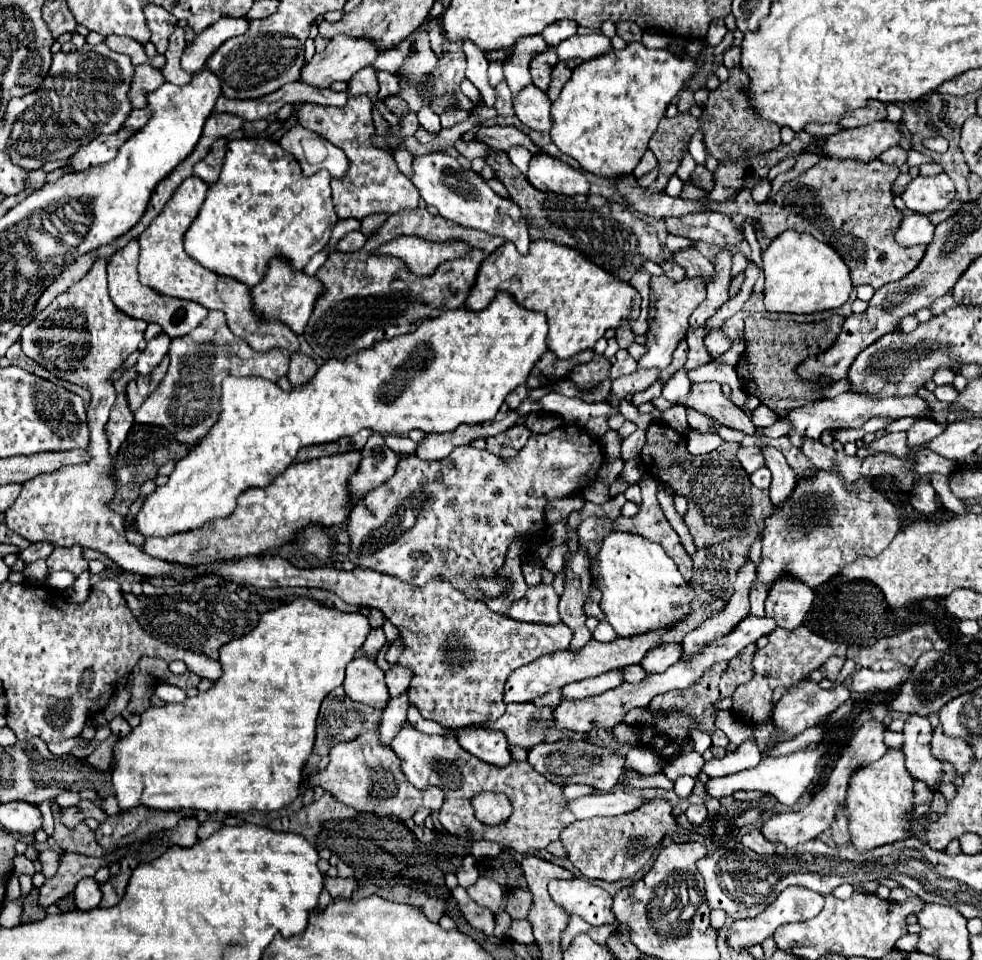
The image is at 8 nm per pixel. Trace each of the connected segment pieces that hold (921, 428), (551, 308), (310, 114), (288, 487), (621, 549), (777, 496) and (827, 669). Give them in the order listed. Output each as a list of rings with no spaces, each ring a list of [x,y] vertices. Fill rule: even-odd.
[[[918,419],[916,425],[912,425],[912,429],[908,431],[908,445],[916,445],[916,443],[928,443],[928,439],[938,437],[942,431],[946,429],[944,423],[938,423],[936,419]]]
[[[546,239],[530,243],[530,253],[520,255],[512,243],[498,247],[484,259],[478,271],[478,281],[466,301],[468,309],[484,309],[498,291],[508,291],[516,301],[532,311],[548,315],[548,349],[560,359],[568,359],[594,343],[610,327],[618,327],[622,319],[634,321],[640,315],[640,293],[610,271],[598,267],[590,259],[568,245],[558,245]]]
[[[352,97],[344,107],[324,107],[314,103],[302,103],[298,109],[300,125],[324,135],[330,143],[336,143],[346,151],[350,159],[350,171],[342,181],[332,179],[332,199],[340,219],[356,217],[364,219],[370,213],[396,213],[402,209],[418,207],[418,191],[410,179],[398,171],[396,161],[384,151],[372,145],[374,121],[372,121],[372,101],[362,97]]]
[[[360,451],[318,457],[304,463],[292,463],[284,473],[268,487],[246,489],[236,503],[236,509],[226,519],[214,519],[200,529],[174,533],[168,537],[146,537],[142,551],[150,557],[180,563],[202,565],[220,559],[260,555],[268,549],[278,549],[306,527],[308,523],[320,523],[326,527],[340,525],[348,517],[348,491],[346,479],[358,469]]]
[[[610,531],[602,539],[598,555],[590,559],[590,577],[592,585],[602,593],[600,609],[604,619],[620,637],[678,623],[690,613],[690,601],[694,597],[690,583],[684,581],[676,563],[658,543],[640,535]]]
[[[760,445],[760,451],[766,459],[766,467],[772,471],[772,485],[770,485],[770,499],[774,505],[784,503],[784,499],[794,491],[796,487],[796,473],[786,463],[784,455],[770,445]]]
[[[832,655],[832,657],[830,657],[830,659],[828,659],[823,666],[806,675],[805,679],[820,682],[824,677],[826,677],[832,681],[835,681],[843,665],[843,659],[837,655]]]

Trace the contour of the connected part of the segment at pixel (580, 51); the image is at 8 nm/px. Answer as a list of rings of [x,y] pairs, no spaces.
[[[592,33],[592,35],[574,35],[560,45],[556,45],[558,59],[568,61],[574,57],[580,57],[582,61],[588,61],[592,57],[604,55],[610,51],[610,39],[604,37],[602,33]]]

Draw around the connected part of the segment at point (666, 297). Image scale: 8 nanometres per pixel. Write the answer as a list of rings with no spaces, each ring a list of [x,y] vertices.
[[[652,275],[650,289],[654,297],[656,315],[650,321],[650,329],[646,333],[646,353],[638,361],[638,369],[666,369],[672,363],[672,353],[678,343],[686,337],[688,319],[692,311],[706,299],[706,277],[684,277],[682,281],[672,281],[668,275]]]

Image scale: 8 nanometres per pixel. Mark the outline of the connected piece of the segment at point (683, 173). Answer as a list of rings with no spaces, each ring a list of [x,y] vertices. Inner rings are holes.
[[[684,151],[682,163],[680,163],[680,167],[678,167],[676,175],[678,175],[682,181],[688,181],[688,179],[690,179],[690,175],[692,175],[692,171],[694,171],[694,167],[696,167],[696,161],[692,159],[690,151]]]

